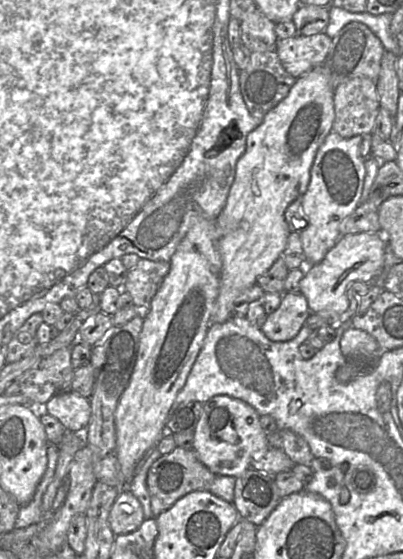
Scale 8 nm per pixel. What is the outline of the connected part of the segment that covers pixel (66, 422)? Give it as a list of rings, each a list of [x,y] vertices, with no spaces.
[[[67,390],[54,395],[45,405],[45,412],[57,418],[69,431],[86,430],[91,405],[89,398]]]

